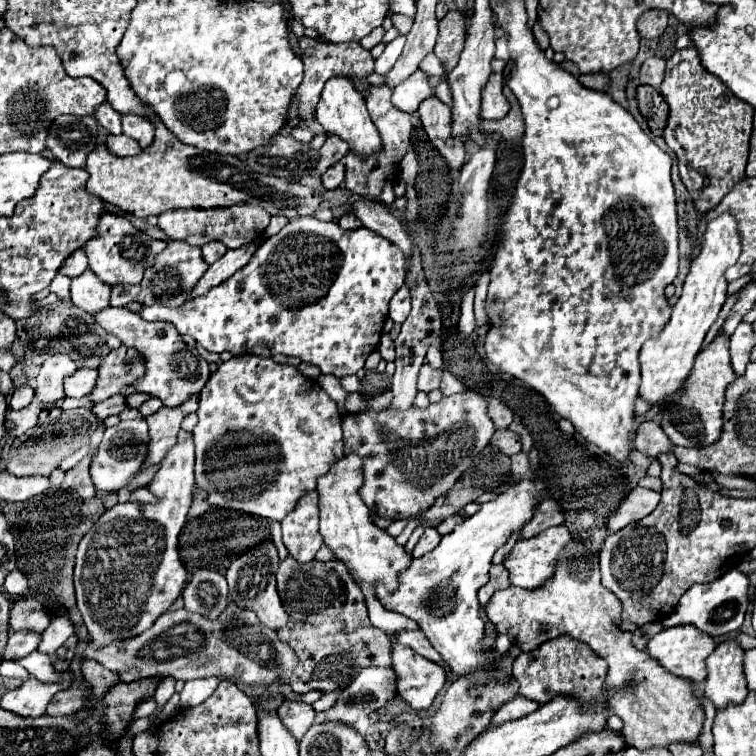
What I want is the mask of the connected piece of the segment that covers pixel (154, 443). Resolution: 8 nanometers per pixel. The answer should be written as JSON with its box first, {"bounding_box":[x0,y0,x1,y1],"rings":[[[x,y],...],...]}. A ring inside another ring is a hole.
{"bounding_box":[142,396,198,468],"rings":[[[198,396],[190,398],[188,402],[184,402],[178,408],[162,406],[156,414],[146,418],[146,422],[150,426],[150,444],[148,444],[148,454],[146,454],[142,468],[160,464],[164,460],[168,450],[176,444],[184,416],[188,416],[190,412],[196,412],[196,410],[198,410]]]}

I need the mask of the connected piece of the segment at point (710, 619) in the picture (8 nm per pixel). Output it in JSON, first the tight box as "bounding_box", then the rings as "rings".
{"bounding_box":[662,570,750,636],"rings":[[[730,570],[728,574],[724,574],[722,578],[716,578],[710,584],[694,584],[680,598],[674,612],[662,620],[662,626],[672,628],[672,626],[692,624],[708,636],[722,636],[722,634],[734,632],[744,622],[744,614],[748,608],[748,586],[750,586],[748,576],[738,570]]]}

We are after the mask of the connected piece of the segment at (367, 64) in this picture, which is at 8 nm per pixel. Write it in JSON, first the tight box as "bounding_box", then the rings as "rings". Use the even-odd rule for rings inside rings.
{"bounding_box":[292,36,374,122],"rings":[[[304,36],[304,38],[300,38],[300,50],[302,50],[302,62],[304,62],[304,80],[298,86],[296,96],[292,98],[292,106],[296,106],[300,110],[302,122],[314,120],[314,106],[330,76],[342,74],[342,76],[350,76],[350,78],[368,78],[368,74],[374,72],[374,58],[358,42],[330,44],[330,42],[322,42],[322,40]]]}

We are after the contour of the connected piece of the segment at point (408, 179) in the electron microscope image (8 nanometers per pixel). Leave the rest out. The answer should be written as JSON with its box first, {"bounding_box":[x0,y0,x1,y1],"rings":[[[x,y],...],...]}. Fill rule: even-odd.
{"bounding_box":[398,148,418,184],"rings":[[[410,148],[408,154],[406,154],[406,158],[402,160],[402,164],[398,168],[398,178],[404,180],[406,184],[412,184],[414,178],[416,178],[416,174],[418,174],[418,160],[416,160],[414,150]]]}

